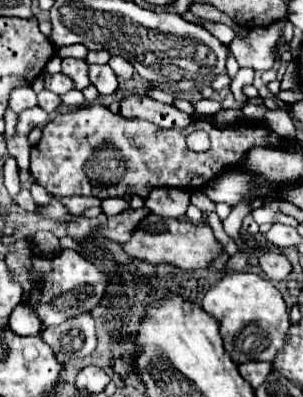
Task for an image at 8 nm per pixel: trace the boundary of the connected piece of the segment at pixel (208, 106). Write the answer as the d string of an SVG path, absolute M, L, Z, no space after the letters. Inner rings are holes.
M199 100L199 102L195 102L193 110L195 110L195 114L213 116L215 112L219 112L219 110L221 110L221 104L219 104L219 102L215 102L215 100Z

